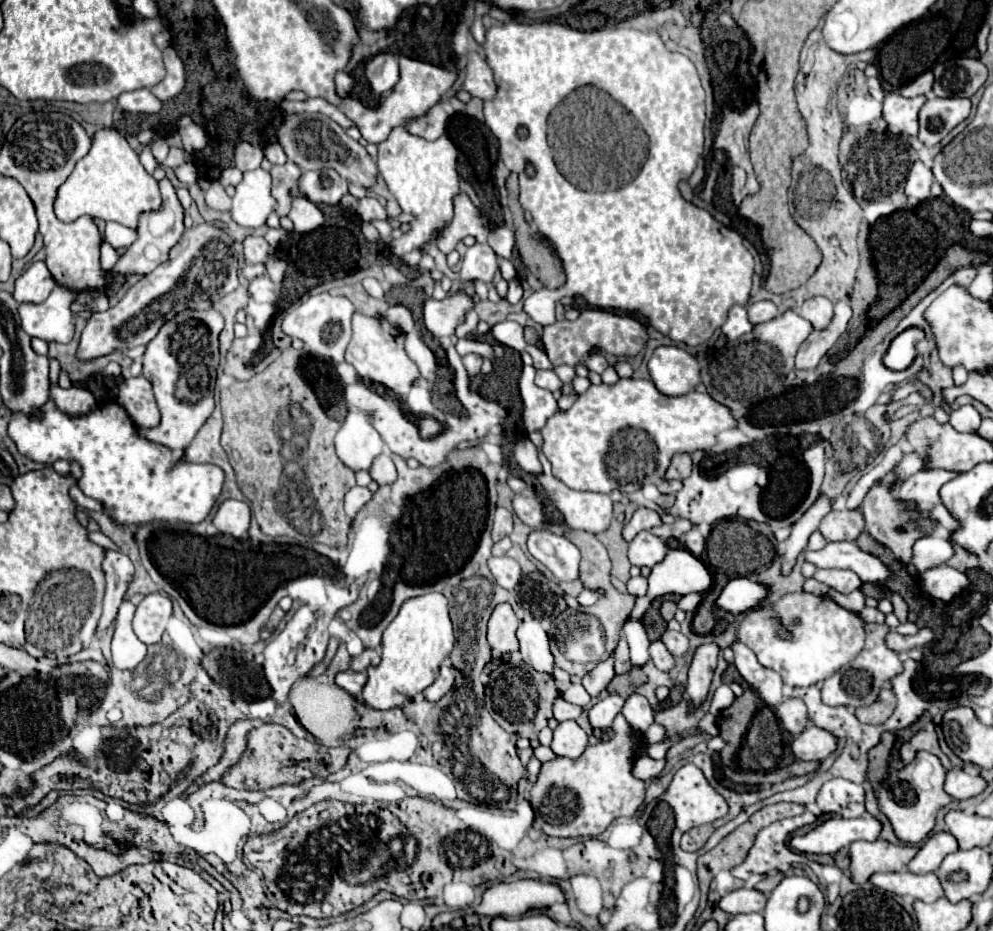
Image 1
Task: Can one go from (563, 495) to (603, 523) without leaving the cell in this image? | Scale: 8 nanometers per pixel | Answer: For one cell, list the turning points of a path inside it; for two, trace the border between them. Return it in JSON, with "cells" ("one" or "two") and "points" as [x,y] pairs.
{"cells":"one","points":[[580,514]]}

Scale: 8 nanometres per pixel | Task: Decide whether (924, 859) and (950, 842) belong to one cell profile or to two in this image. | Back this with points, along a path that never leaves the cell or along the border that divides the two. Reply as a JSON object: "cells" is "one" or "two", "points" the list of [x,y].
{"cells":"one","points":[[935,850]]}

